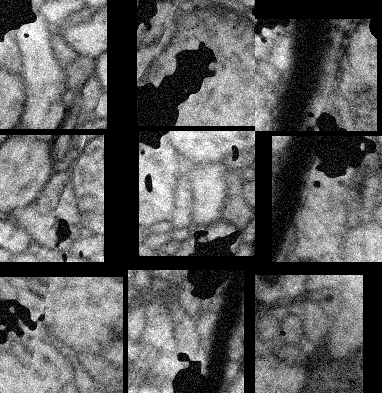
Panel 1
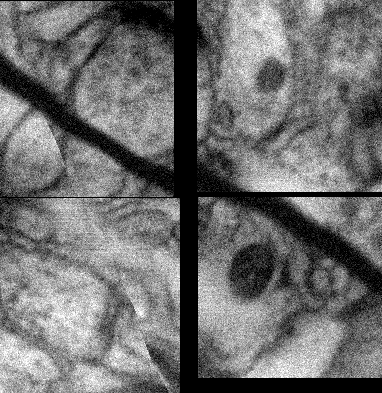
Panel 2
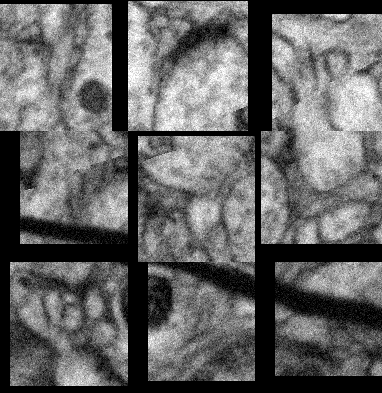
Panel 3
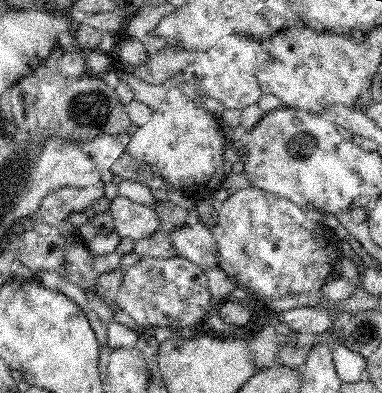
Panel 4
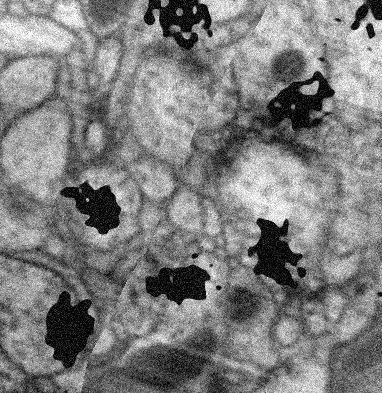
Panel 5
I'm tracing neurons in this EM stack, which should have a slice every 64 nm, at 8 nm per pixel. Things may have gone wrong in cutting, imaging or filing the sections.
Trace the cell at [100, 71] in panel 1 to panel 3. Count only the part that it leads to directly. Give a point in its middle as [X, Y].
[276, 52]

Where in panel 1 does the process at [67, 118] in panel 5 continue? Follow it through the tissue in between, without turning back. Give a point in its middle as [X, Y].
[16, 176]

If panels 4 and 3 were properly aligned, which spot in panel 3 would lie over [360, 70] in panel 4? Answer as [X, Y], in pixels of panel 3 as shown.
[10, 54]

